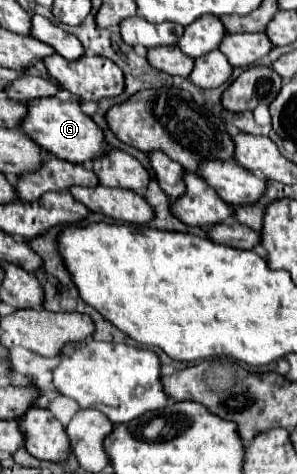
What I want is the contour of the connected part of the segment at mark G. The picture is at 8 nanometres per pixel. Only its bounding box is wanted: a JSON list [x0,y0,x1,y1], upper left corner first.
[22,97,108,163]

